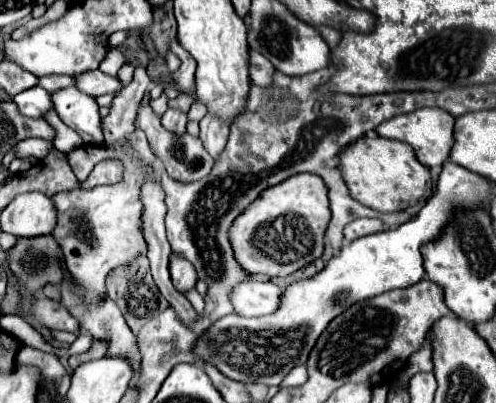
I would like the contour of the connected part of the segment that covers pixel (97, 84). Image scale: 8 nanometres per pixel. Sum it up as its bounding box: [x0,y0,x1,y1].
[75,70,123,98]

